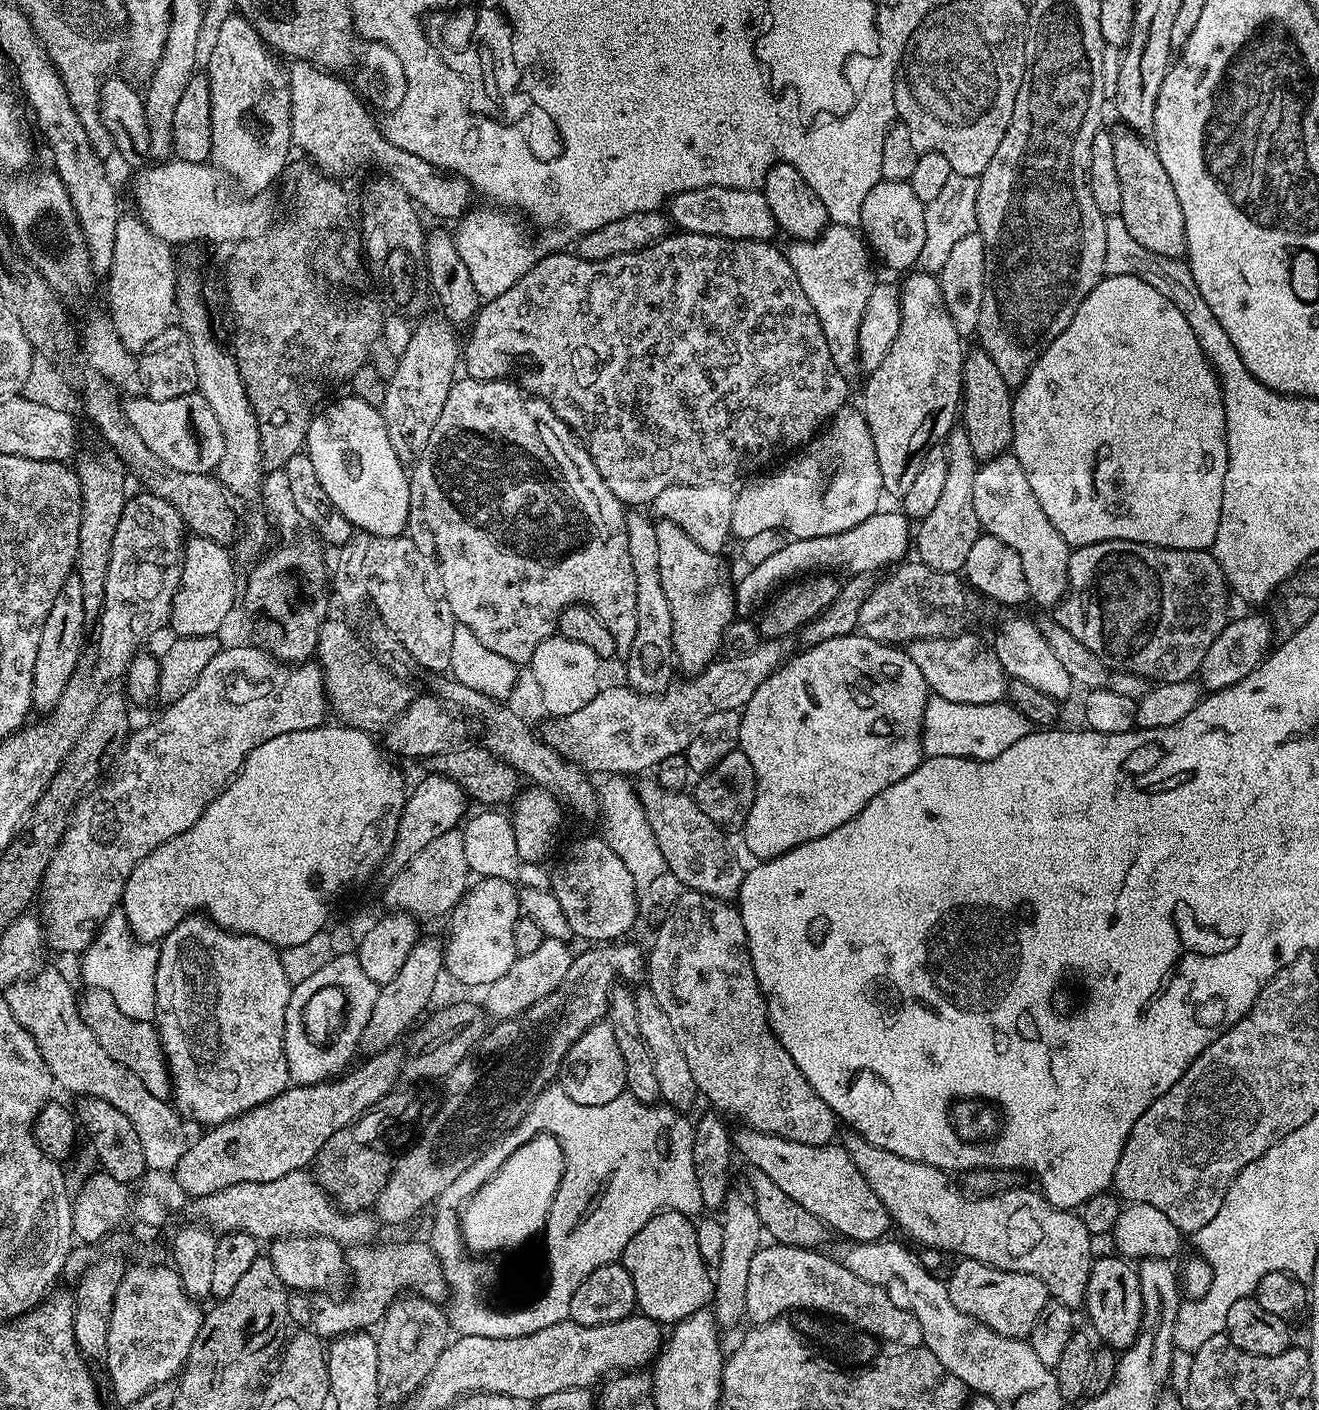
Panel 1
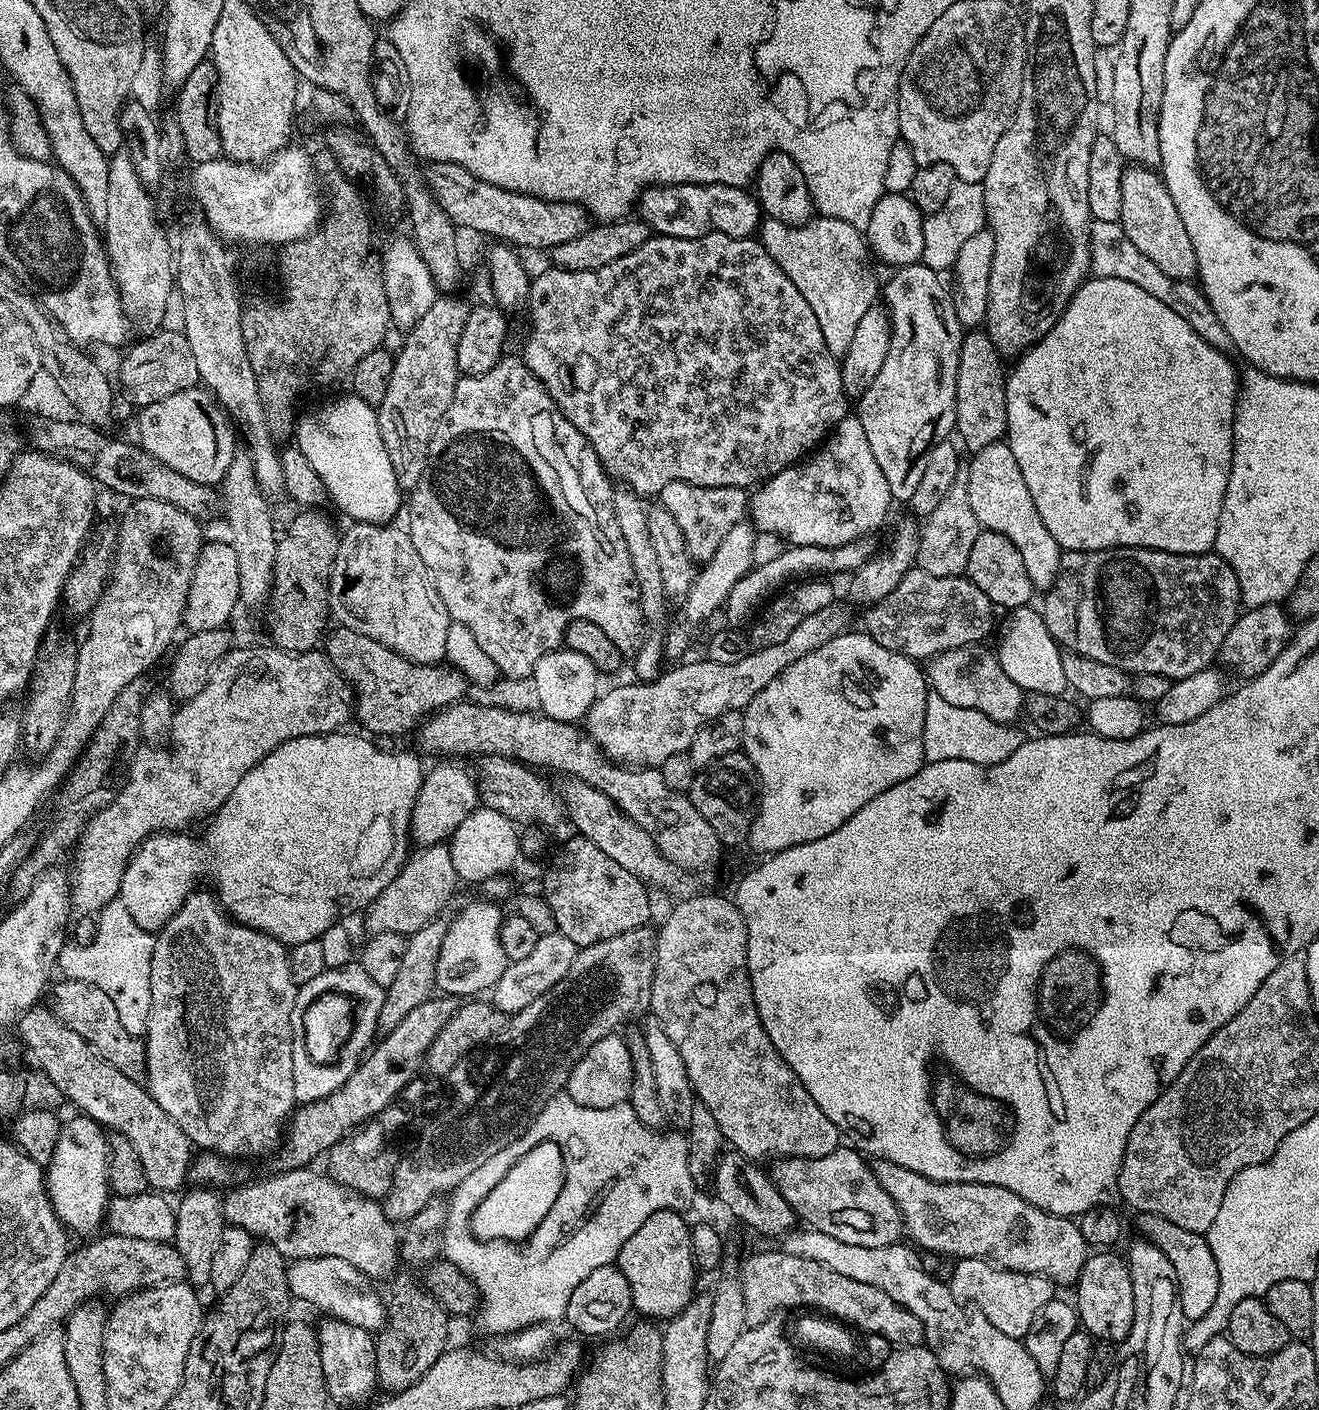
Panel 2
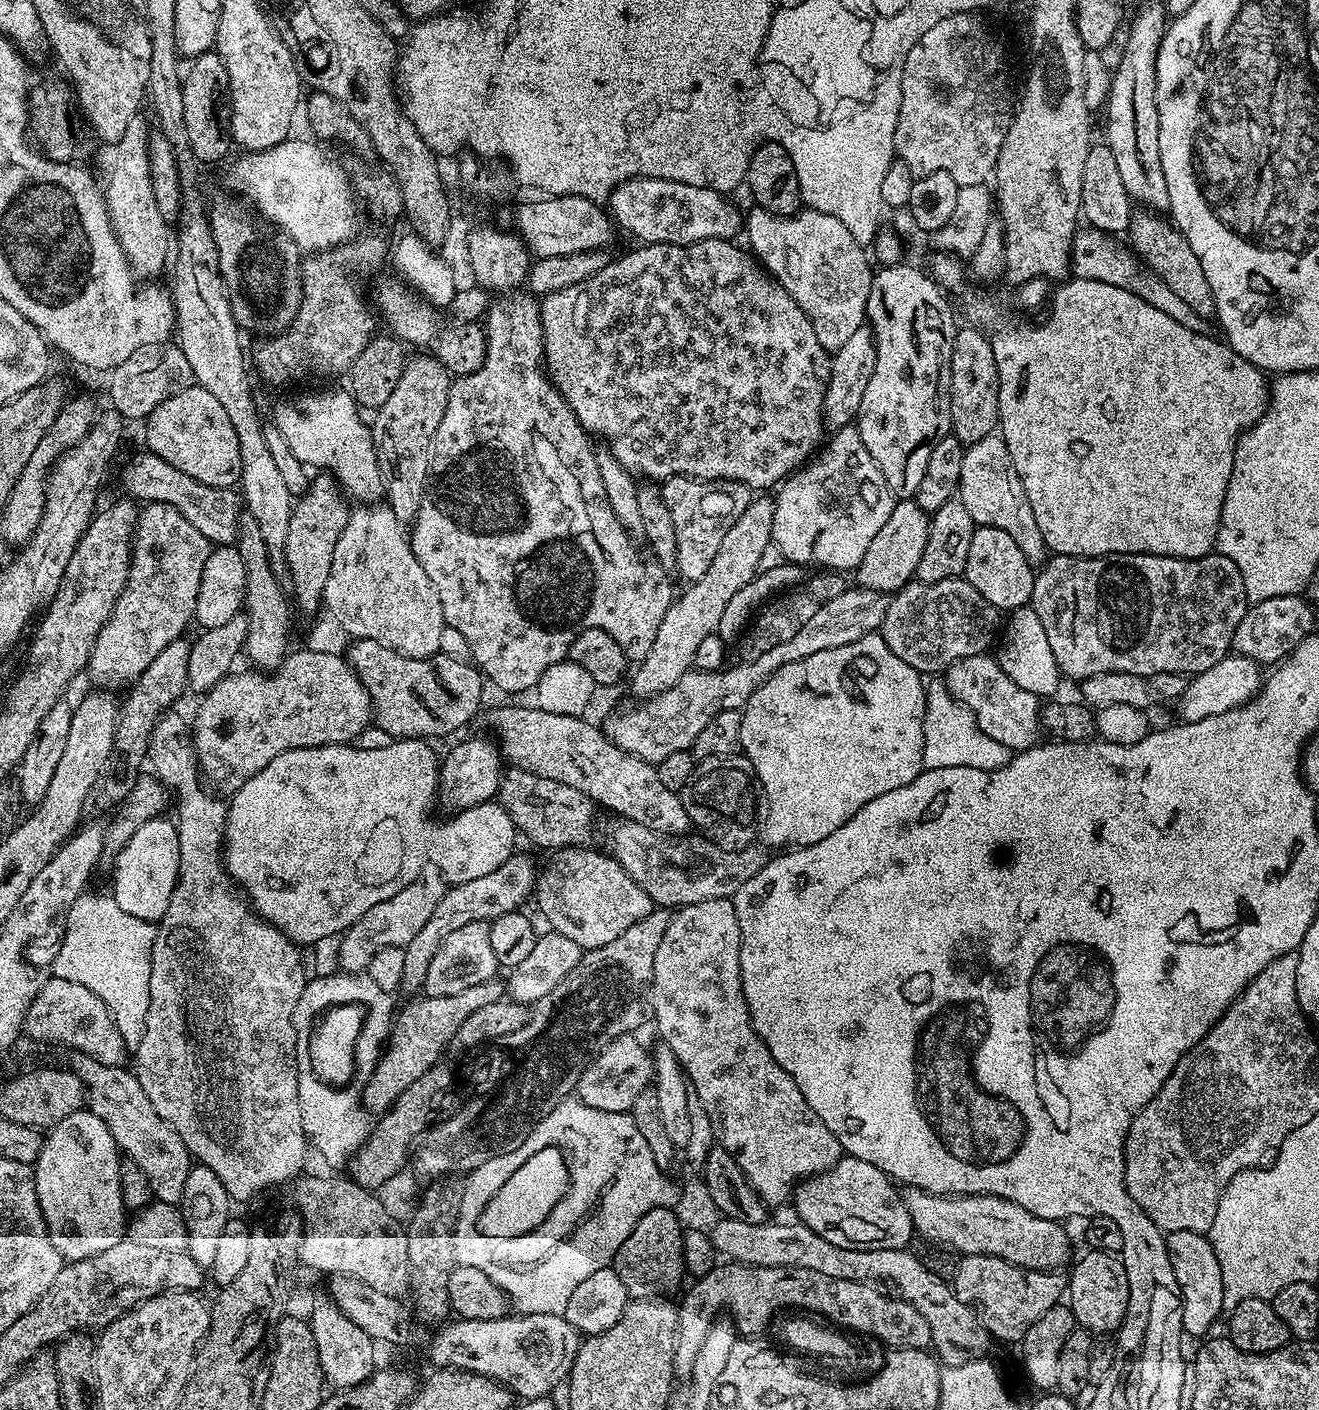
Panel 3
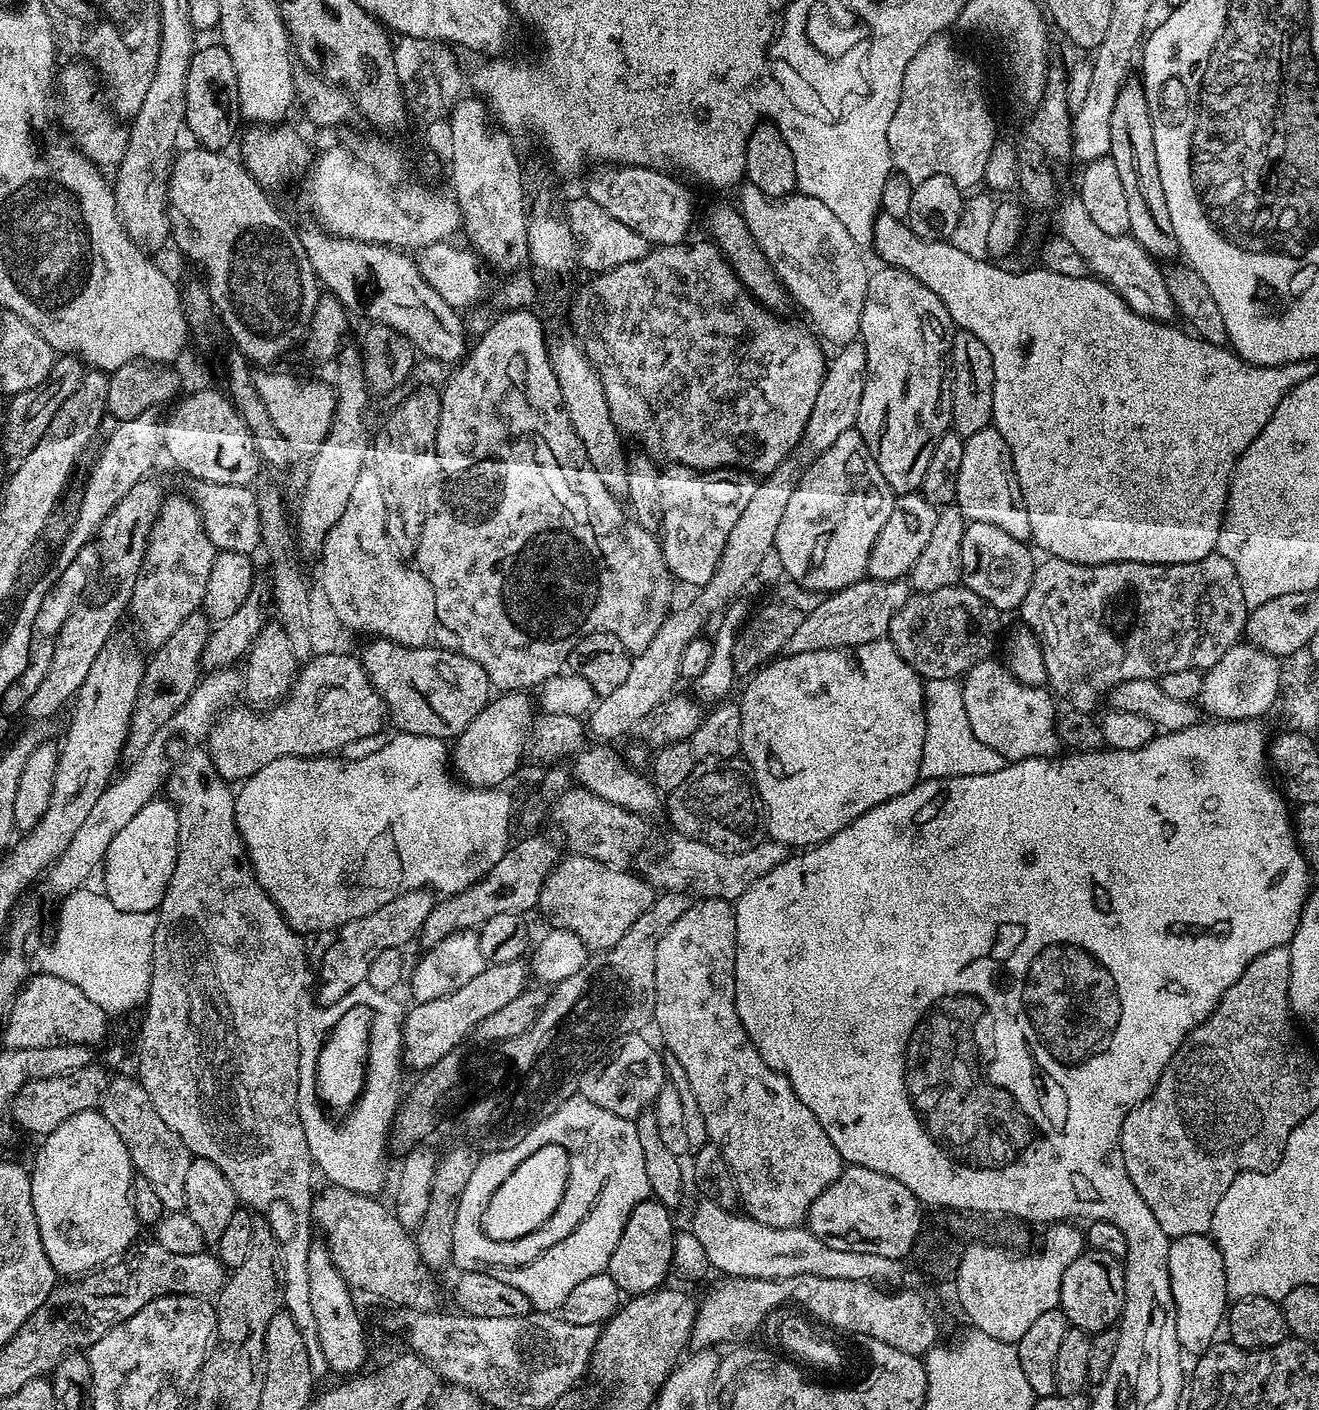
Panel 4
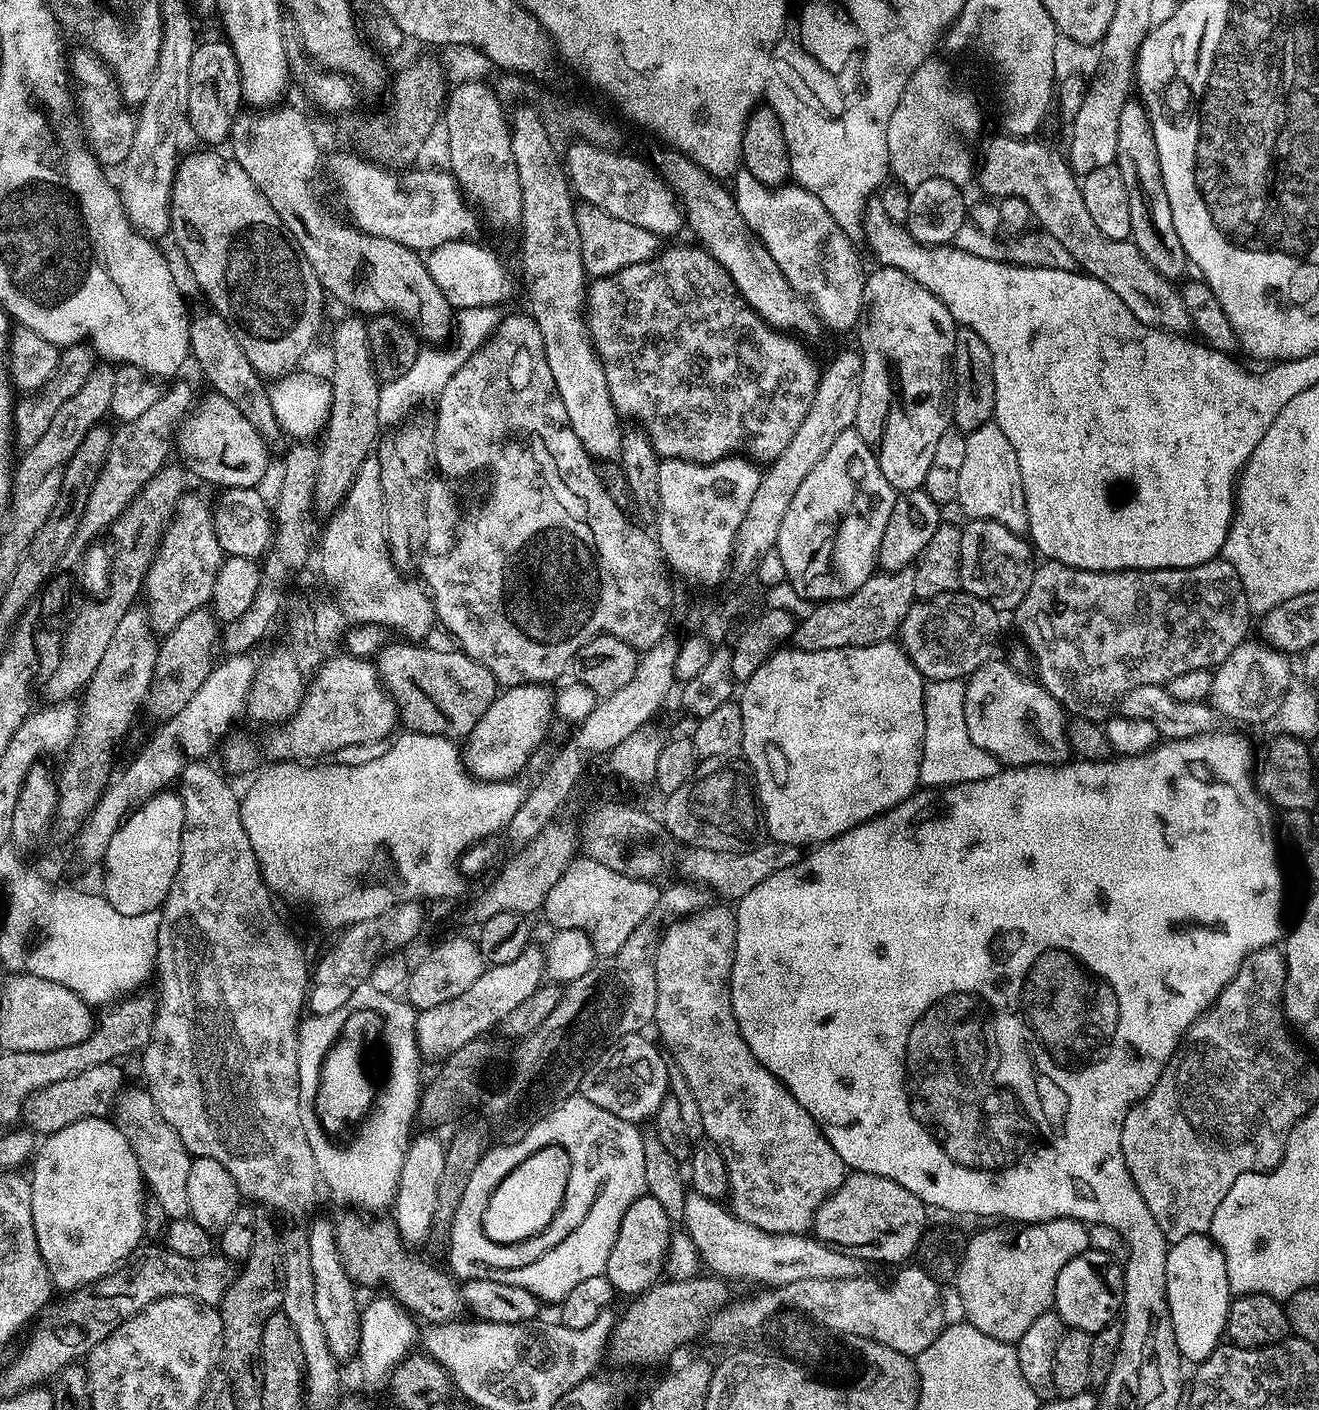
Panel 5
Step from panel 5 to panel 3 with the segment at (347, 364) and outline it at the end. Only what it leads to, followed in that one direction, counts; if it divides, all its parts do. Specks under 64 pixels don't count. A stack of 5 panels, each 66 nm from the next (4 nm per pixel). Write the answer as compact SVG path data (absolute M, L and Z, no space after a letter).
M331 474L313 475L308 491L293 503L284 560L288 563L287 579L292 579L292 592L296 595L295 607L297 604L304 612L316 614L322 608L326 578L330 578L330 566L334 562L334 546L338 546L338 538L342 538L349 511L349 501Z

